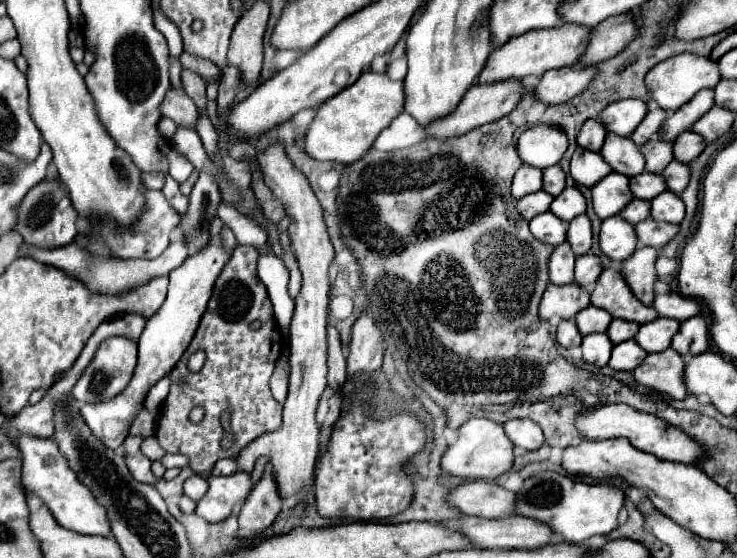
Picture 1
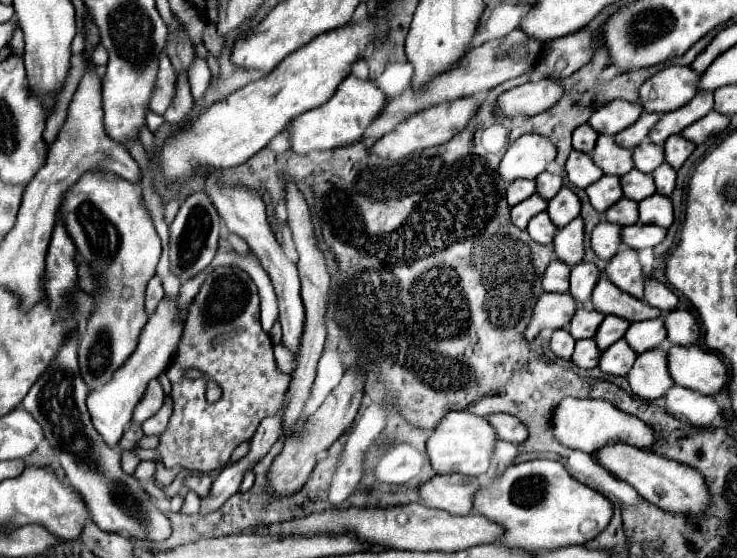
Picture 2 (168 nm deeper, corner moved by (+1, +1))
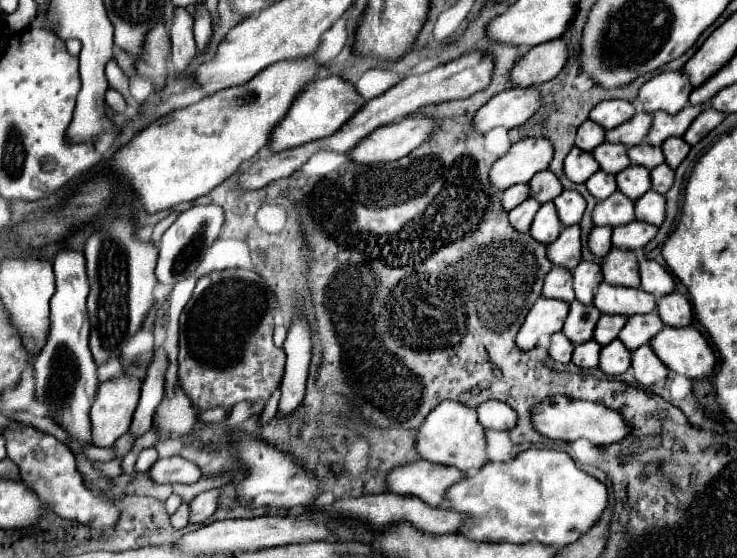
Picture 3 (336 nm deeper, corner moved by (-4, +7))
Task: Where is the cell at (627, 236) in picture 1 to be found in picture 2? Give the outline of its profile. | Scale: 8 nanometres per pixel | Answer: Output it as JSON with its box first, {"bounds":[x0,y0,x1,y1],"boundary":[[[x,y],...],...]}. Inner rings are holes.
{"bounds":[590,221,620,261],"boundary":[[[600,221],[594,231],[592,231],[592,237],[590,237],[590,245],[592,245],[592,251],[608,261],[612,259],[612,255],[618,253],[618,247],[620,247],[620,225],[616,223],[608,223],[608,221]]]}

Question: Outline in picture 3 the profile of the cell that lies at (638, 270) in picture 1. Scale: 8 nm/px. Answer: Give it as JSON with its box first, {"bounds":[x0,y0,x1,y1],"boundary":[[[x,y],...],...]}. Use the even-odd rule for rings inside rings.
{"bounds":[603,247,639,287],"boundary":[[[613,247],[603,263],[603,277],[611,285],[639,287],[639,261],[635,251]]]}

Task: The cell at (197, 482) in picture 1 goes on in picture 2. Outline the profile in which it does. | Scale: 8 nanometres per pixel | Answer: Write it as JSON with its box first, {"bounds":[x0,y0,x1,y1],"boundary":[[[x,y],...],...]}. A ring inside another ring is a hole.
{"bounds":[180,491,200,515],"boundary":[[[188,491],[180,513],[184,513],[184,515],[194,515],[194,513],[198,513],[198,511],[200,511],[200,497],[198,497],[194,491]]]}

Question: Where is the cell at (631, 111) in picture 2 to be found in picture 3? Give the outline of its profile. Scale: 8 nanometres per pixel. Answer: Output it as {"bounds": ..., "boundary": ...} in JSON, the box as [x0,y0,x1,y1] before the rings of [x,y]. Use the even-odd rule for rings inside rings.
{"bounds":[591,99,635,129],"boundary":[[[613,99],[613,101],[601,101],[593,107],[591,119],[605,129],[613,129],[625,121],[629,121],[635,115],[635,105],[631,101]]]}

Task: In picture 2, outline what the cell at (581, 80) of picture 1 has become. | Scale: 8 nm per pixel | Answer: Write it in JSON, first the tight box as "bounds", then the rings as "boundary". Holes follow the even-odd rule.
{"bounds":[496,79,564,119],"boundary":[[[540,79],[536,83],[530,81],[502,93],[496,101],[496,113],[508,119],[514,119],[520,115],[526,115],[526,117],[536,115],[556,105],[556,99],[560,99],[562,91],[564,89],[556,79]]]}

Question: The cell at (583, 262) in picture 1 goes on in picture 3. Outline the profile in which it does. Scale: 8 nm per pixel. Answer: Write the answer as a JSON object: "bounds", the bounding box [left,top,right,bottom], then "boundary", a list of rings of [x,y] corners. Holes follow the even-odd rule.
{"bounds":[573,261,603,305],"boundary":[[[581,261],[577,269],[573,269],[573,289],[575,289],[577,301],[581,301],[583,305],[589,305],[601,281],[603,281],[601,267],[595,261]]]}

